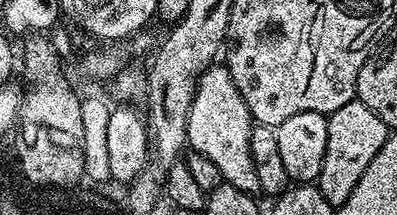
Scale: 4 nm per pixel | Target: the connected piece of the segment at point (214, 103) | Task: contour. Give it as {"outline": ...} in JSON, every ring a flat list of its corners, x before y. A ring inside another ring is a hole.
{"outline":[[213,65,202,72,188,114,188,147,195,154,206,157,206,161,214,161,223,182,256,197,261,194,260,182,252,156,248,153,253,126,253,117,248,112,246,101,238,93,227,66]]}

